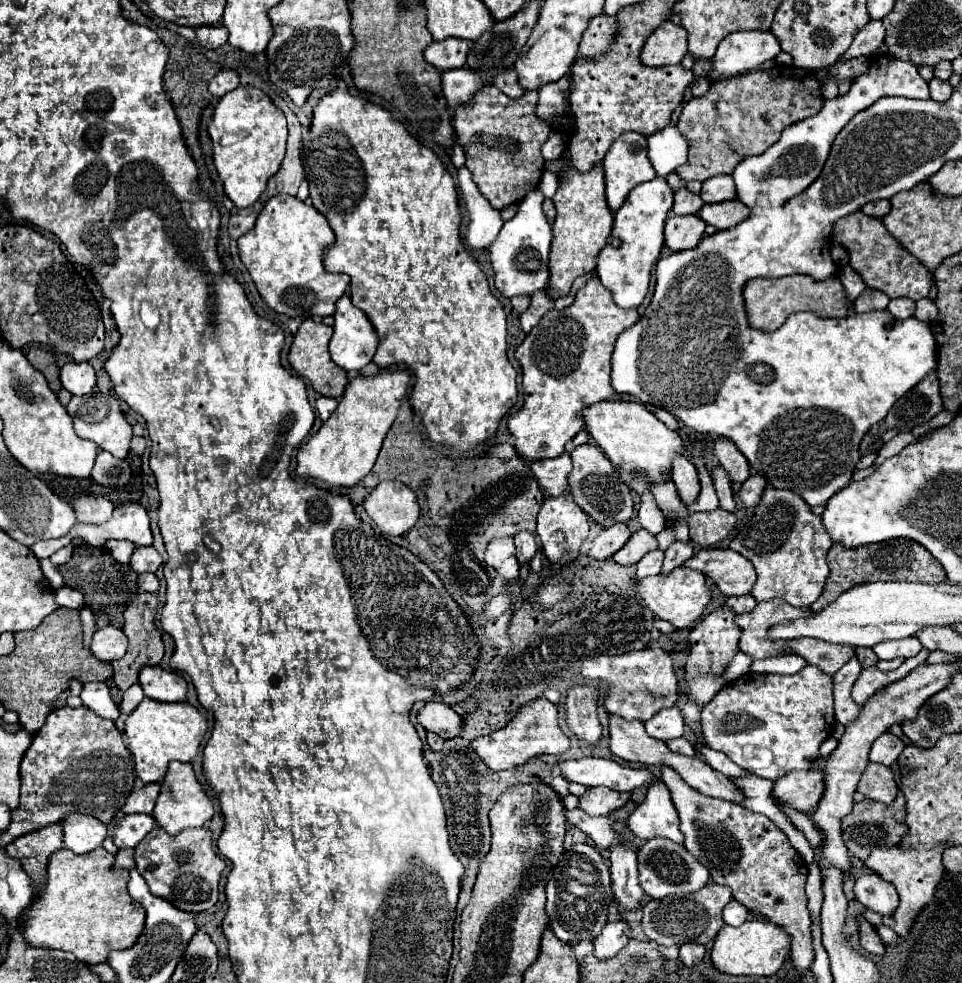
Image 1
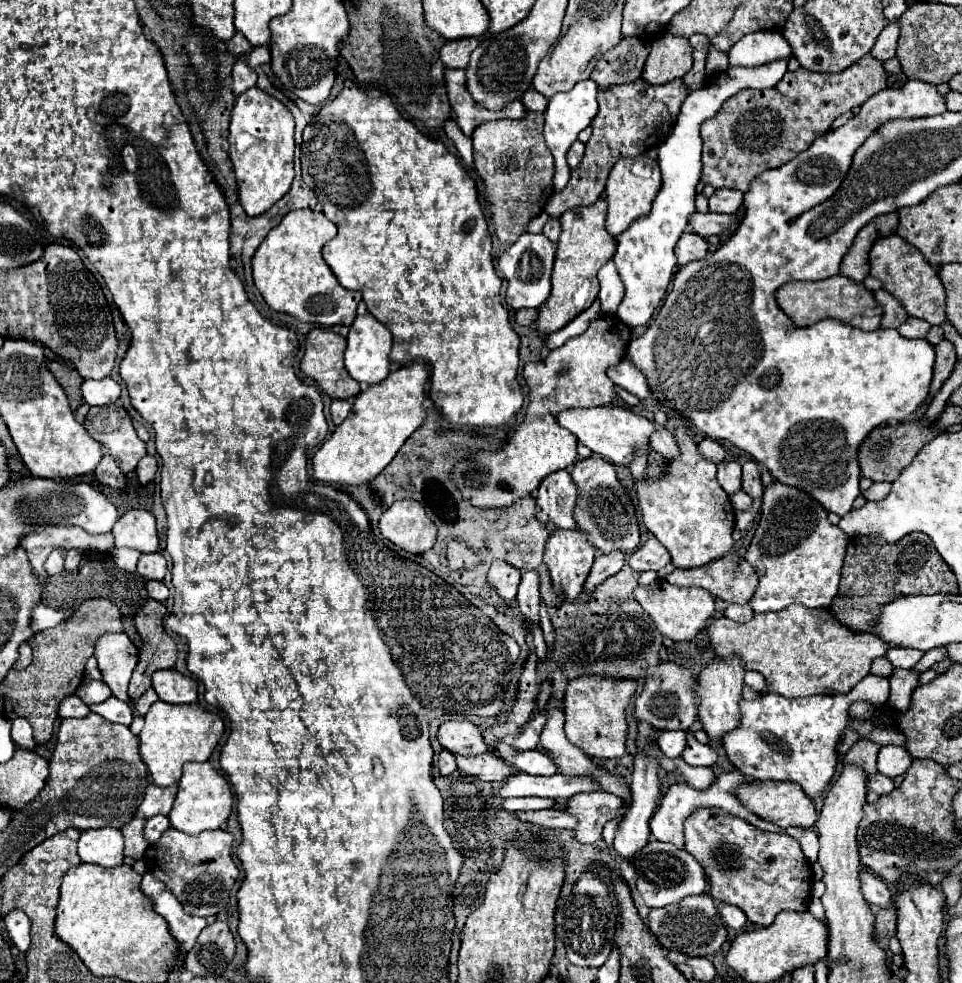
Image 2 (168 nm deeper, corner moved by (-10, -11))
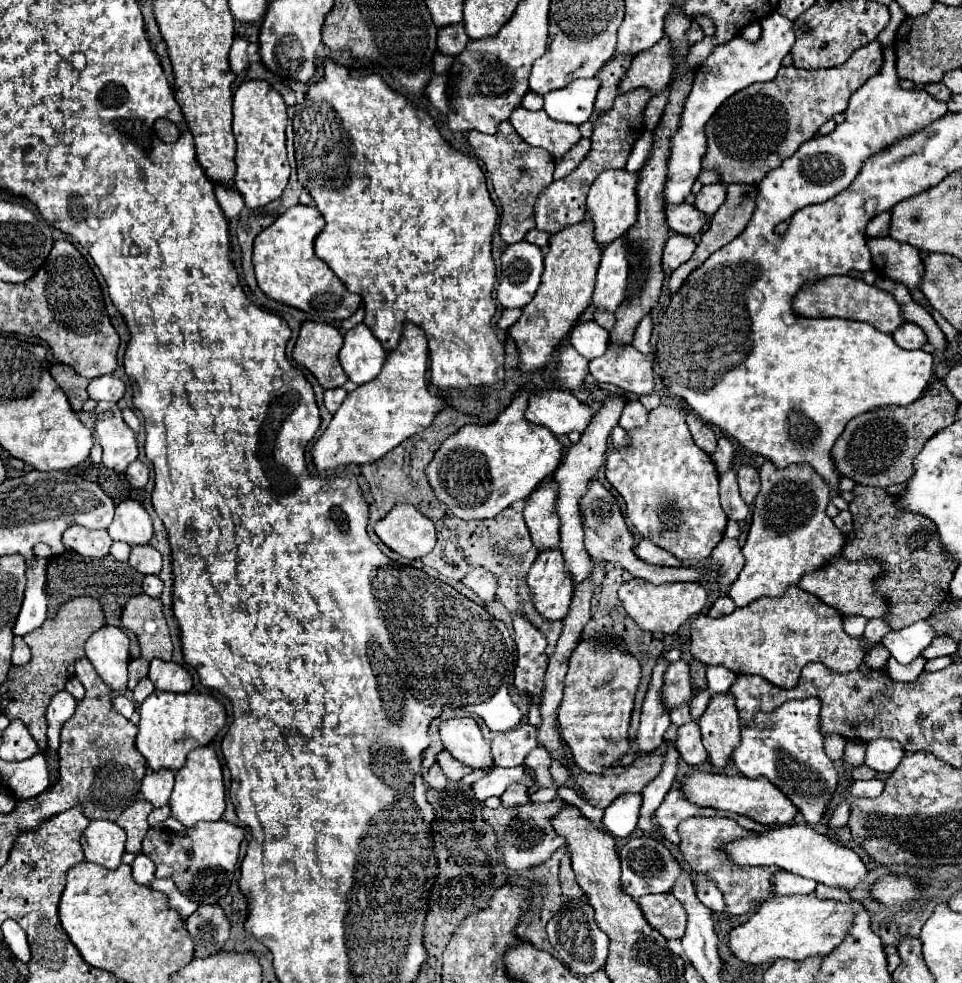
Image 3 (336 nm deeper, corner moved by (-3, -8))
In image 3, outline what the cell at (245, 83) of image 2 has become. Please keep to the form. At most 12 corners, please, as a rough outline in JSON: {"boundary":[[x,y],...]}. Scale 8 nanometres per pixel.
{"boundary":[[235,35],[229,63],[237,75],[247,69],[247,39]]}

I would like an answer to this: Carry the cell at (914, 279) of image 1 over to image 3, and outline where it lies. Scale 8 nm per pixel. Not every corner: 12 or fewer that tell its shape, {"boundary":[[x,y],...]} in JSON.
{"boundary":[[891,237],[869,239],[873,271],[917,289],[921,253]]}

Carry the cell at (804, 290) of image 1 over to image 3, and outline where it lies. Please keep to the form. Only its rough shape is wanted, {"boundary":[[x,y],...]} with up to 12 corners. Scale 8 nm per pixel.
{"boundary":[[825,277],[793,299],[803,317],[841,317],[891,335],[905,319],[887,291]]}

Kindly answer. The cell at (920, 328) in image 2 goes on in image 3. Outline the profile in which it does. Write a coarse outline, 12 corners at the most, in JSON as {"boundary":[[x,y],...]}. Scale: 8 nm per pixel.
{"boundary":[[913,323],[901,325],[891,337],[903,349],[921,349],[925,331]]}

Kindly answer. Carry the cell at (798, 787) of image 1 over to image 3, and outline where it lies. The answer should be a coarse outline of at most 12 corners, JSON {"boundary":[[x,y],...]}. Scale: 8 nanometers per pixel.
{"boundary":[[691,771],[679,787],[699,805],[763,825],[797,807],[767,779]]}

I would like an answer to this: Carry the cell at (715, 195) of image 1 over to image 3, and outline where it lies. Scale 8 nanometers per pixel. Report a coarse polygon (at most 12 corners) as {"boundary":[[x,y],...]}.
{"boundary":[[723,183],[705,185],[695,195],[695,207],[715,215],[725,201]]}

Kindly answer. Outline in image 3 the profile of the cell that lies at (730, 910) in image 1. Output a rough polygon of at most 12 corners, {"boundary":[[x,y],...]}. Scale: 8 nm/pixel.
{"boundary":[[703,873],[695,875],[697,899],[723,913],[725,901],[717,885]]}

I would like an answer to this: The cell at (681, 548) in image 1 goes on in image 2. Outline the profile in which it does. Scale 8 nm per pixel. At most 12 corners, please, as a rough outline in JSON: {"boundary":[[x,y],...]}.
{"boundary":[[688,428],[636,494],[646,528],[688,570],[732,548],[734,508]]}

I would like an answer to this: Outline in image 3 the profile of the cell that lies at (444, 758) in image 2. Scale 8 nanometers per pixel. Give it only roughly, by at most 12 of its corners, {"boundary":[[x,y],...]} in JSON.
{"boundary":[[437,763],[429,769],[429,787],[445,789],[447,779]]}

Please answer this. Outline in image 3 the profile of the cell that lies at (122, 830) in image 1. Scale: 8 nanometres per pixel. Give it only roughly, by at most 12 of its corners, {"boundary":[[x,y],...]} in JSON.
{"boundary":[[169,805],[157,807],[149,813],[149,825],[165,821],[171,815]]}

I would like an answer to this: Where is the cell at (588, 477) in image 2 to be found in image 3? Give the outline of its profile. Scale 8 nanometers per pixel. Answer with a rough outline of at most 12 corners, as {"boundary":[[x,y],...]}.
{"boundary":[[595,479],[581,499],[585,549],[661,585],[699,569],[641,561],[615,497]]}

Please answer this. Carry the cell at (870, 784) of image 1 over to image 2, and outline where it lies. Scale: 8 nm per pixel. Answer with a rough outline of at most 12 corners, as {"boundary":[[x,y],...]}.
{"boundary":[[876,772],[868,788],[878,796],[890,794],[896,786],[892,778]]}

